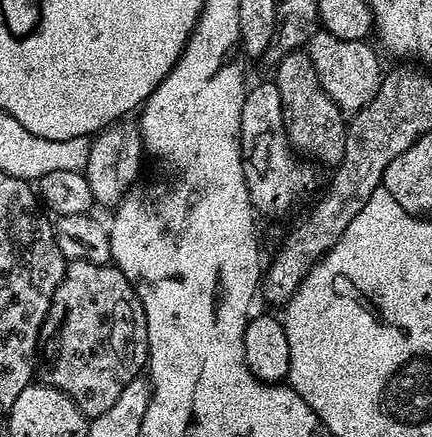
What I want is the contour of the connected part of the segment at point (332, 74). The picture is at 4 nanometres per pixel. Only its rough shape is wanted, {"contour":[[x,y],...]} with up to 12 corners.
{"contour":[[323,29],[307,44],[319,81],[342,111],[375,97],[383,66],[366,40]]}

